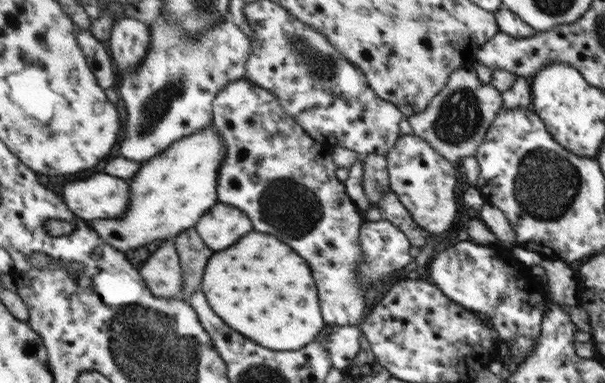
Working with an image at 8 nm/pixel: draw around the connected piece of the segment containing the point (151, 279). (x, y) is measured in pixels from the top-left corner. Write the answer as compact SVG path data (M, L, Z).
M174 239L163 240L160 247L151 255L139 269L140 274L146 279L146 285L151 289L152 294L165 299L182 298L183 278L178 252L174 247Z

